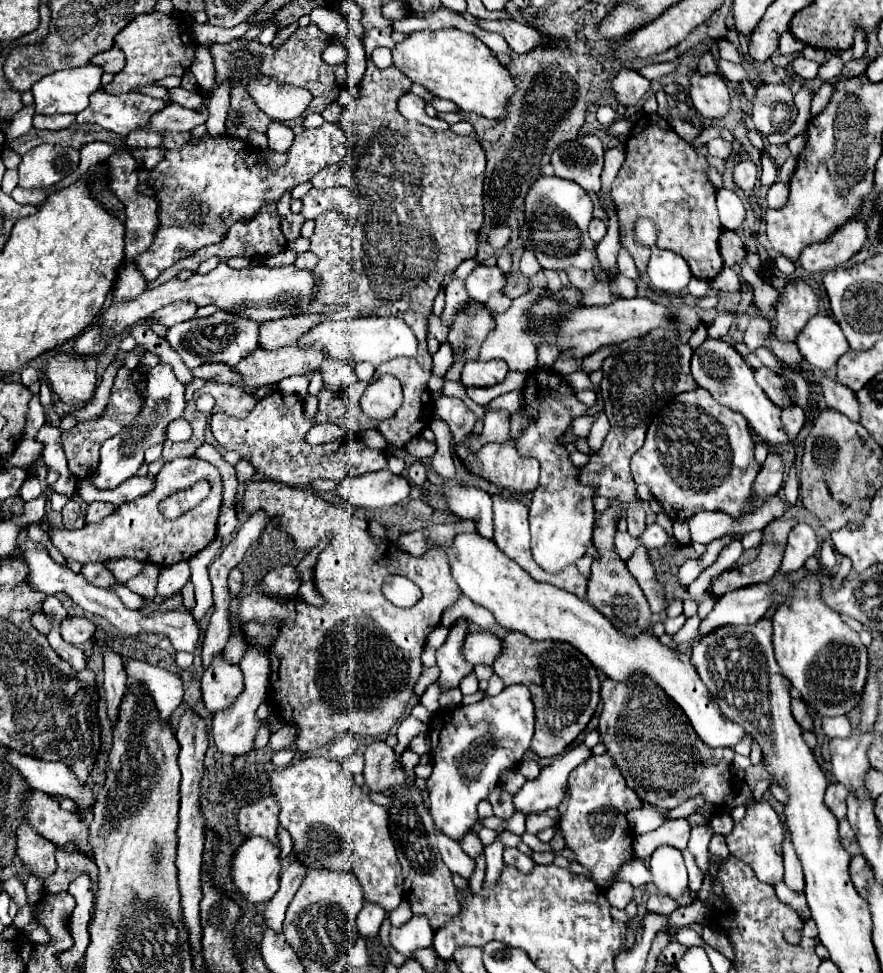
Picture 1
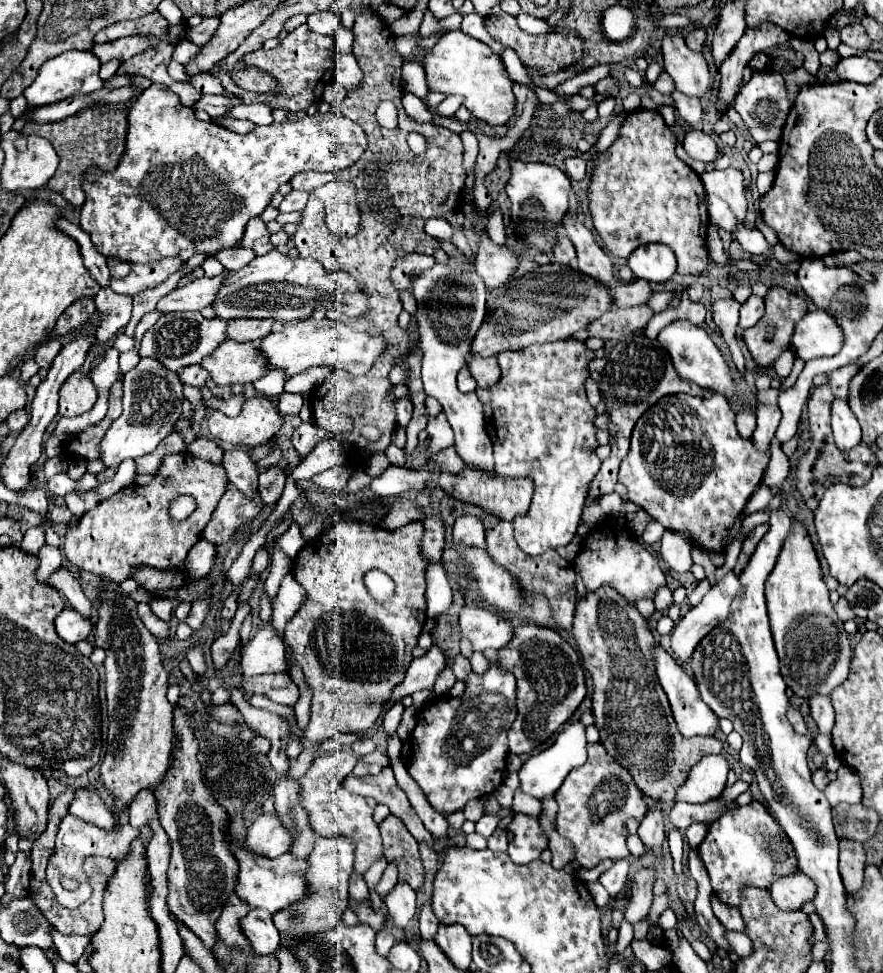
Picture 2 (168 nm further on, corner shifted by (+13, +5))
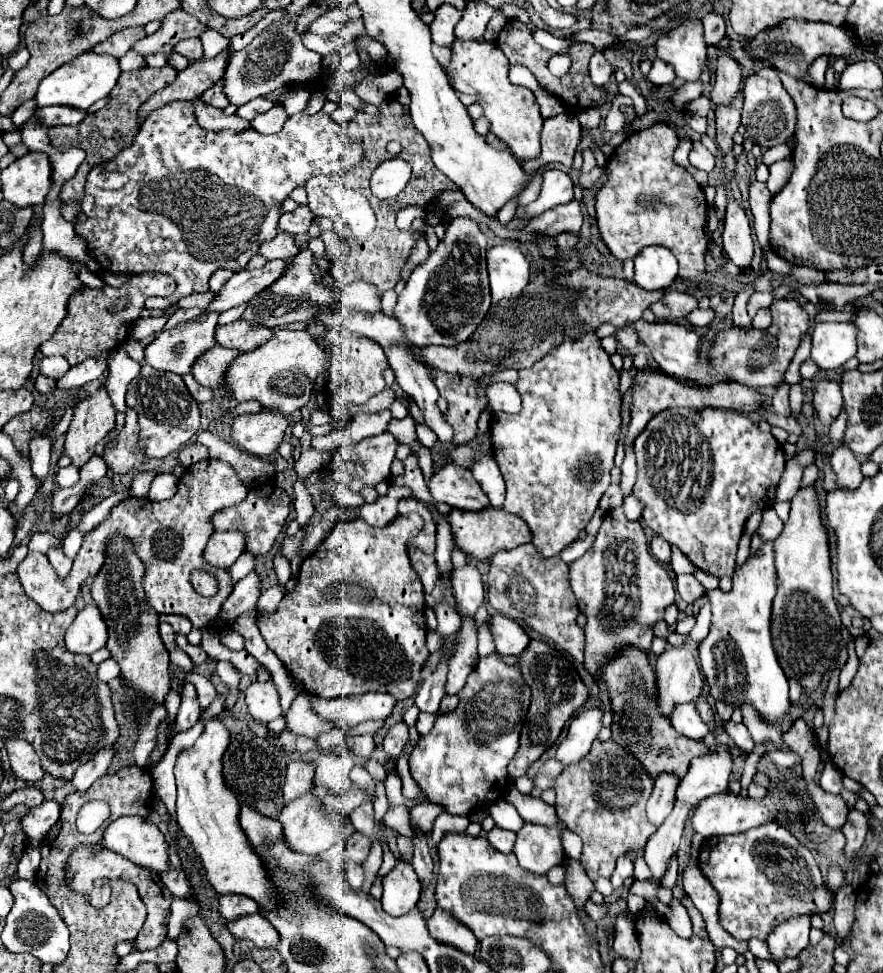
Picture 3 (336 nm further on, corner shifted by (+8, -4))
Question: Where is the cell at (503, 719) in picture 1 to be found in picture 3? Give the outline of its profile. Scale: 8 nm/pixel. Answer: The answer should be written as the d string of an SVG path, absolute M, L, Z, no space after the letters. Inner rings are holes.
M498 654L478 658L476 668L470 672L464 688L458 692L460 704L450 714L440 714L426 736L420 736L410 754L410 774L430 802L446 806L450 814L470 814L478 804L498 802L508 790L506 766L518 752L518 736L530 706L530 688L520 676L520 670L508 666Z

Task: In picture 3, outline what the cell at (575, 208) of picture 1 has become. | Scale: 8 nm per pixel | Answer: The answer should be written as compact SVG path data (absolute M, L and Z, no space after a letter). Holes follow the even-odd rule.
M548 170L544 174L542 182L542 192L538 200L534 200L526 212L528 216L538 216L558 204L568 204L574 200L574 185L570 176L562 170Z

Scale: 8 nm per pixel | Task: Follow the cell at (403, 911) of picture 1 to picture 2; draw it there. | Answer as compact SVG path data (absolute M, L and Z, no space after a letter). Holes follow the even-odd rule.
M387 865L387 869L385 869L385 873L383 873L383 877L381 877L381 881L379 881L379 885L377 885L375 891L379 893L381 899L385 899L385 895L389 895L389 891L395 885L397 885L397 869L391 867L391 865Z

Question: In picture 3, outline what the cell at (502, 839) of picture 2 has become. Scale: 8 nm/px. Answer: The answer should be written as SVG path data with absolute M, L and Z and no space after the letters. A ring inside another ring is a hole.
M494 826L488 834L486 834L488 842L498 850L498 852L512 852L512 846L514 846L514 840L516 840L516 834L510 832L510 830L502 830L498 826Z

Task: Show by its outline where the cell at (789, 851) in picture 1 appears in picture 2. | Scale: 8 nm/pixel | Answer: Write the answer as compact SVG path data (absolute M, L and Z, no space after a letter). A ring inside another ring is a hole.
M795 871L783 879L777 879L769 887L769 893L779 909L795 911L815 895L815 885L801 871Z

